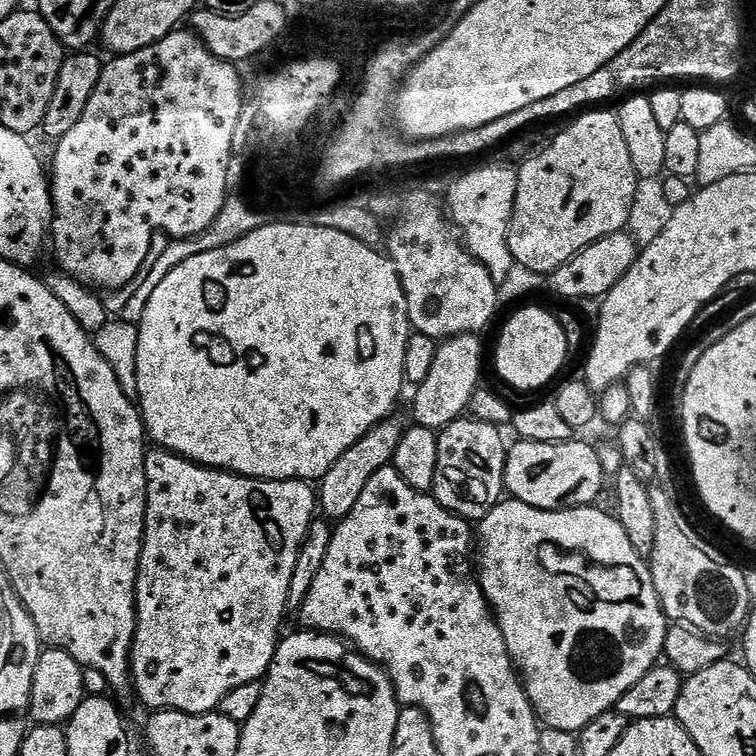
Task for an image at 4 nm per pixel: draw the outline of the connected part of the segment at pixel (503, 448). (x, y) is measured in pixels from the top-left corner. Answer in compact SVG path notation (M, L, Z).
M475 418L450 422L439 433L438 470L434 474L431 495L447 512L469 522L479 522L505 495L504 475L509 445L499 427Z

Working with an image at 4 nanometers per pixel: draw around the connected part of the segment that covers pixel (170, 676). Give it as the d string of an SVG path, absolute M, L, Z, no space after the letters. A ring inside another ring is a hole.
M153 447L145 451L144 469L148 501L144 519L144 545L136 575L136 633L132 639L130 680L134 688L136 684L136 692L148 710L171 710L186 714L215 712L230 690L238 690L238 686L246 686L246 682L263 681L268 674L276 646L282 639L280 623L284 620L284 612L289 611L290 577L294 574L294 566L298 566L302 542L317 515L318 496L307 480L255 480L249 476L237 476L234 472L219 468L203 468L193 460L182 458L165 448Z

